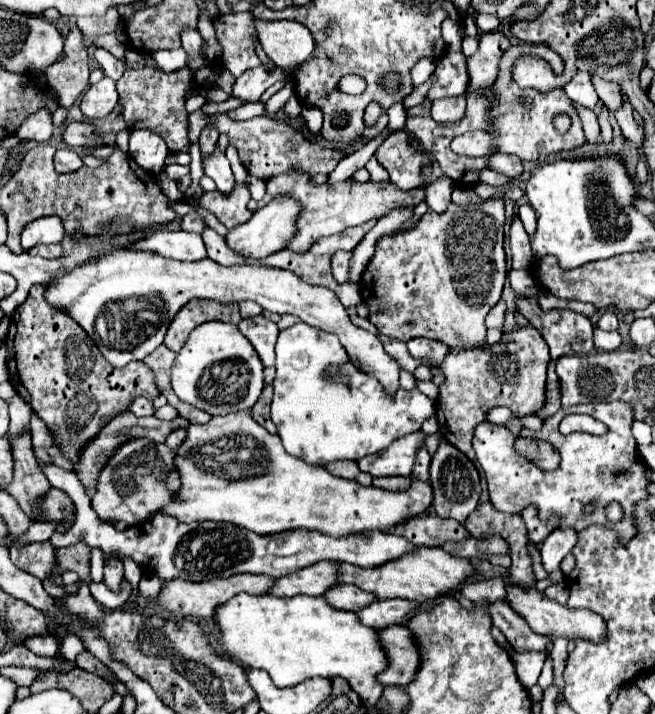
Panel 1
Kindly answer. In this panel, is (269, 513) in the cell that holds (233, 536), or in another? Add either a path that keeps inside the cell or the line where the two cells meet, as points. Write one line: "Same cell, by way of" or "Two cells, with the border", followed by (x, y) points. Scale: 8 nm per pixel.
Two cells, with the border (196, 523), (205, 521), (230, 523), (240, 528), (250, 529), (252, 532), (257, 532), (261, 535), (306, 529)

